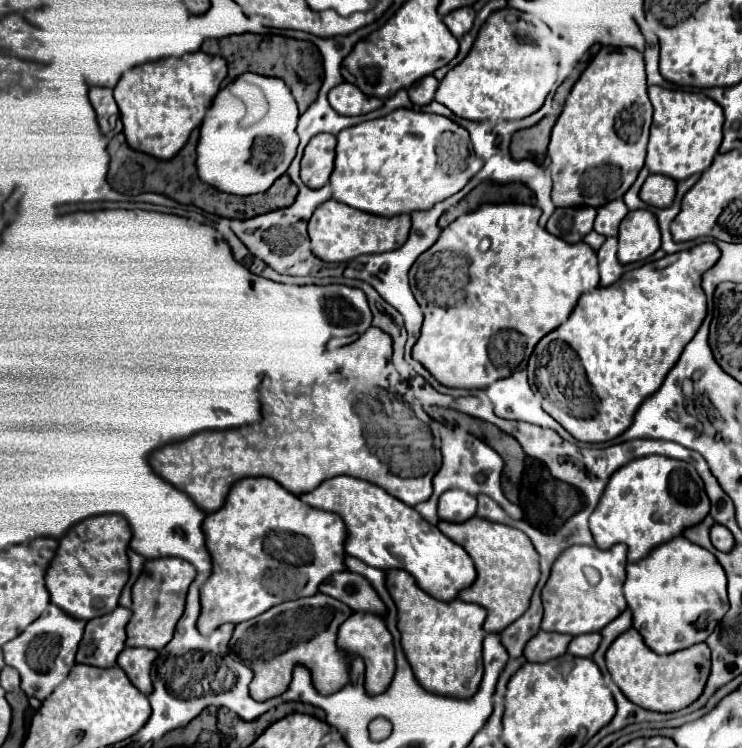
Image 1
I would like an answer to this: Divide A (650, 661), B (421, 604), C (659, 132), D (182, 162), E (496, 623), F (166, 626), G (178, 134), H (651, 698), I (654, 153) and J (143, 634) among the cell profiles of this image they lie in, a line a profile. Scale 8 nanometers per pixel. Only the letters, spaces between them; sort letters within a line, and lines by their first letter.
A H
B
C I
D
E
F J
G

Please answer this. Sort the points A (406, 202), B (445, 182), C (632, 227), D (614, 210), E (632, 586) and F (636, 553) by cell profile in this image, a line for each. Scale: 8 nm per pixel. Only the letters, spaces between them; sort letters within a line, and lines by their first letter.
A B
C
D
E
F

